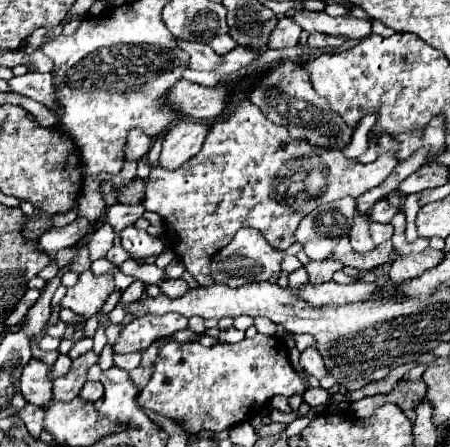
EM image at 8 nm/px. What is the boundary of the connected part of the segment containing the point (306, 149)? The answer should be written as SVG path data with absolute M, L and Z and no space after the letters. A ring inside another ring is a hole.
M244 100L236 106L236 110L230 116L224 118L224 122L216 122L210 128L202 150L192 160L188 160L192 164L190 166L192 170L188 166L182 166L176 172L168 172L160 166L152 168L152 172L148 176L144 206L146 206L146 210L152 210L164 218L164 222L168 224L168 228L166 228L168 238L170 238L168 242L170 242L172 250L176 252L176 256L186 266L186 270L196 278L196 282L200 286L212 286L214 280L210 276L208 264L218 250L222 250L224 246L228 246L232 242L234 234L240 228L244 228L244 226L258 228L270 246L274 246L278 250L286 250L288 246L292 246L296 242L294 232L296 232L300 220L306 214L310 214L314 208L318 208L320 204L328 204L328 202L346 198L346 196L358 198L360 194L368 192L376 184L384 182L392 174L394 166L398 164L398 158L396 158L398 144L388 133L381 133L379 142L385 152L382 152L372 164L352 162L346 156L342 156L342 152L338 152L338 150L316 148L304 140L290 138L288 130L284 126L272 124L260 112L260 108L256 108L252 102Z

